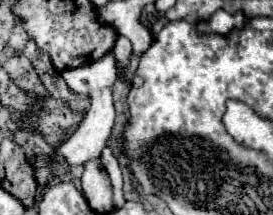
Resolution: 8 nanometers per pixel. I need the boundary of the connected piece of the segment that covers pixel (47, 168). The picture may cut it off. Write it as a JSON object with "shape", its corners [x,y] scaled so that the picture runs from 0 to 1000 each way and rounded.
{"shape":[[[297,316],[267,326],[267,363],[238,363],[238,381],[253,391],[260,419],[297,428],[297,437],[326,437],[333,456],[333,502],[319,512],[319,530],[304,540],[304,567],[289,577],[289,595],[267,614],[267,633],[253,633],[209,698],[194,698],[194,716],[128,716],[114,726],[114,772],[136,828],[136,856],[172,865],[194,837],[194,763],[209,753],[238,753],[245,772],[282,772],[282,763],[311,763],[333,735],[363,735],[370,698],[385,688],[385,660],[407,633],[414,577],[421,577],[421,502],[414,502],[414,381],[429,372],[429,326],[311,326],[297,335]]]}

